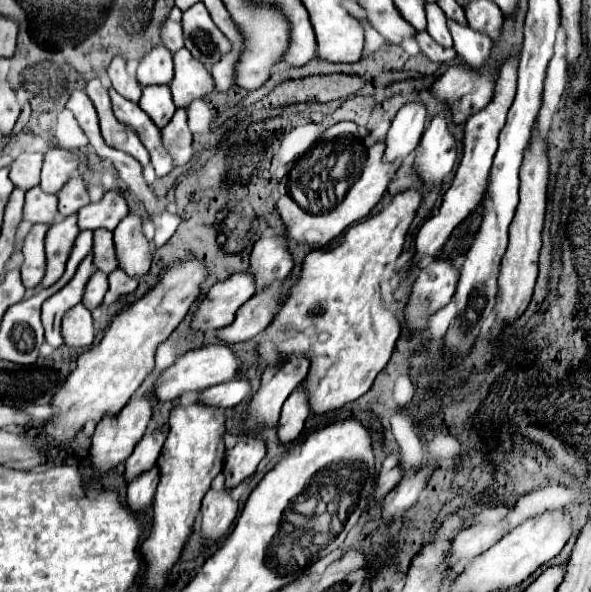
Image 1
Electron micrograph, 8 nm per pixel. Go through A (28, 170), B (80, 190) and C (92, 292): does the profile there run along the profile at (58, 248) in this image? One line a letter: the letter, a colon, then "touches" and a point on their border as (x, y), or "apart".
A: apart
B: touches (68, 216)
C: apart

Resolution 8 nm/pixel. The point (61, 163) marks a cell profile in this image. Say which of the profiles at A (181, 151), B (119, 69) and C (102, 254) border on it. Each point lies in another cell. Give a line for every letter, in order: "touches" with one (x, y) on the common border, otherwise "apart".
A: apart
B: apart
C: apart

